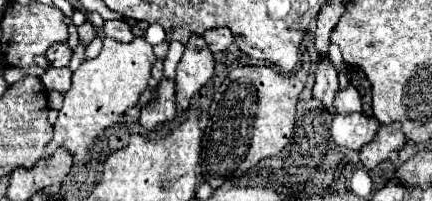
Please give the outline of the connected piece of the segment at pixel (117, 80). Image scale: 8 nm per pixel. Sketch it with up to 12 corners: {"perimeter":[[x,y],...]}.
{"perimeter":[[103,39],[83,61],[45,159],[123,123],[149,87],[153,47]]}

